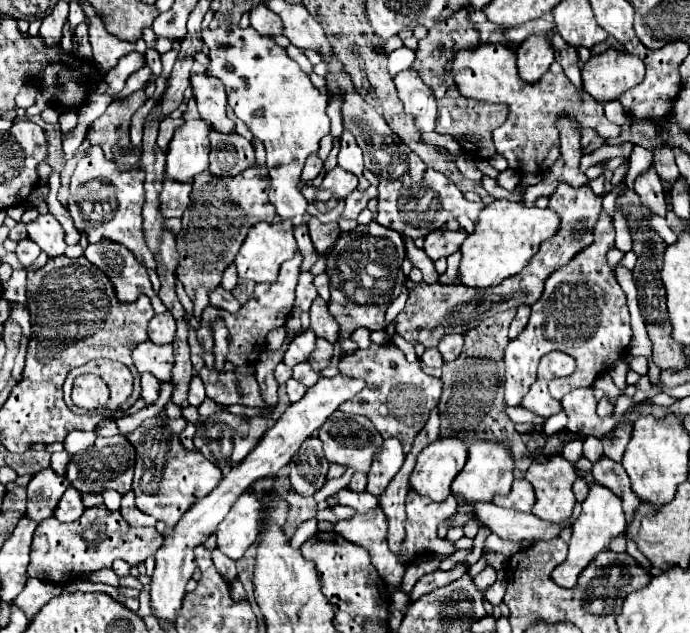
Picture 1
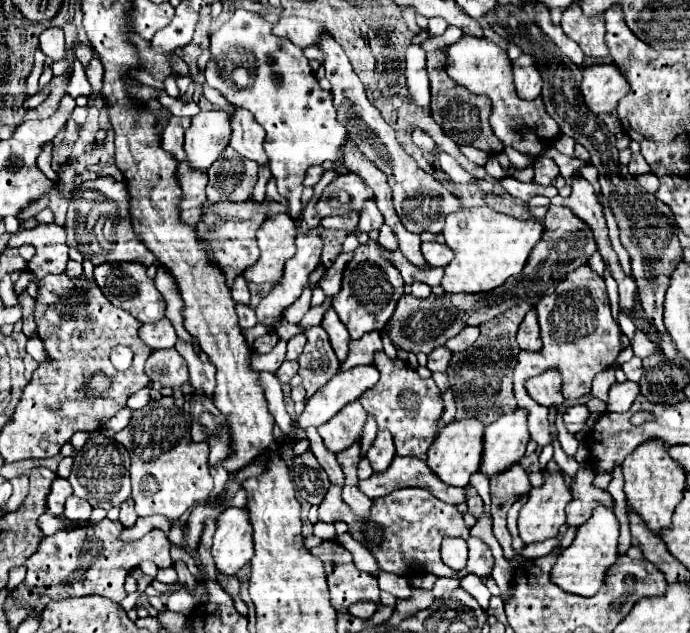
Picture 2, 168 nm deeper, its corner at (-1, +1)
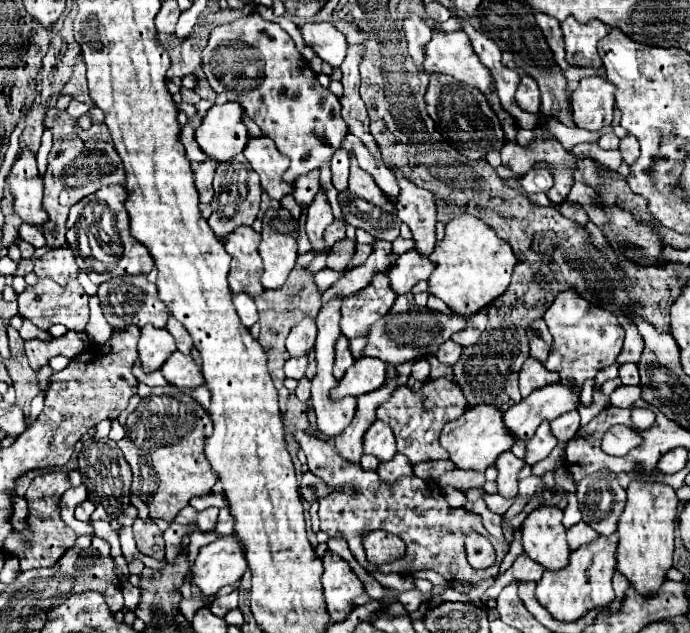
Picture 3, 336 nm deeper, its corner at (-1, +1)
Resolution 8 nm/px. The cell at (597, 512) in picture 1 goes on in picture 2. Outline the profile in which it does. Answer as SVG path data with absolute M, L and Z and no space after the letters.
M598 504L592 512L592 518L578 526L576 538L568 548L562 550L558 562L552 566L552 582L558 584L564 592L580 594L580 596L592 596L600 590L600 584L604 580L606 570L614 564L618 558L618 536L620 536L620 524L612 512L612 508Z

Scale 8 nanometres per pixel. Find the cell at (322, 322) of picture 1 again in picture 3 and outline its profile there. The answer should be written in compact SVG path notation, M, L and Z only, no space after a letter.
M340 336L340 340L336 342L336 364L334 364L334 378L336 378L336 380L340 380L352 364L354 364L354 356L352 356L352 352L350 352L350 348L348 348L348 338Z

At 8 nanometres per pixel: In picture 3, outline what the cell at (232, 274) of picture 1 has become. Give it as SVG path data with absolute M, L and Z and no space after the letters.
M244 292L234 294L232 298L234 298L234 306L236 306L236 310L238 310L238 316L240 316L242 322L250 328L250 326L258 320L258 310L256 310L254 300L252 300L248 294L244 294Z

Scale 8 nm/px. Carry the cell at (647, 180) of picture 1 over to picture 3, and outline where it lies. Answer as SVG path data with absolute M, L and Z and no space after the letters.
M626 134L626 136L620 140L620 148L618 148L618 150L622 152L624 162L626 162L626 164L632 164L634 158L640 154L640 152L638 152L638 140L636 140L636 136L634 136L634 134Z

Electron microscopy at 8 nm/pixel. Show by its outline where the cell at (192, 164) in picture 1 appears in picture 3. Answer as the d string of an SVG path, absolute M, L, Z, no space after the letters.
M240 102L214 104L196 130L196 140L204 154L226 162L240 154L250 140L248 130L242 122L244 108Z

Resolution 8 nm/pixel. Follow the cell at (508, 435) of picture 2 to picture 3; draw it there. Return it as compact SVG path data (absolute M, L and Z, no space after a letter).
M562 382L548 384L522 398L504 412L504 422L516 440L528 442L544 420L554 420L566 412L580 408L580 392Z

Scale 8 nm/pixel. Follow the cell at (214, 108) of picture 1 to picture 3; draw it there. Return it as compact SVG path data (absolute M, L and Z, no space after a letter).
M250 138L248 146L244 148L244 156L258 172L262 188L270 198L280 200L286 194L294 192L294 186L290 182L282 182L282 174L288 168L288 158L278 152L270 138Z

